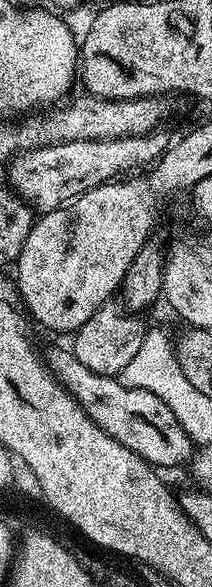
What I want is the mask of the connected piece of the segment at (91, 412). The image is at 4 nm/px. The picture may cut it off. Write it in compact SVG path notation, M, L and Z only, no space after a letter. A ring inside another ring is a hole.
M61 347L51 348L49 355L47 351L47 362L53 376L64 385L67 393L71 393L71 397L75 397L75 401L79 401L87 417L91 417L91 421L99 425L103 433L115 437L119 445L127 445L127 449L131 449L146 463L162 469L181 464L184 466L192 458L195 451L192 439L187 437L186 431L175 419L175 413L171 413L171 409L167 409L167 405L163 405L155 393L129 387L120 378L100 375L87 369L87 365L83 365L83 361L79 361L79 357L66 348L65 351Z

